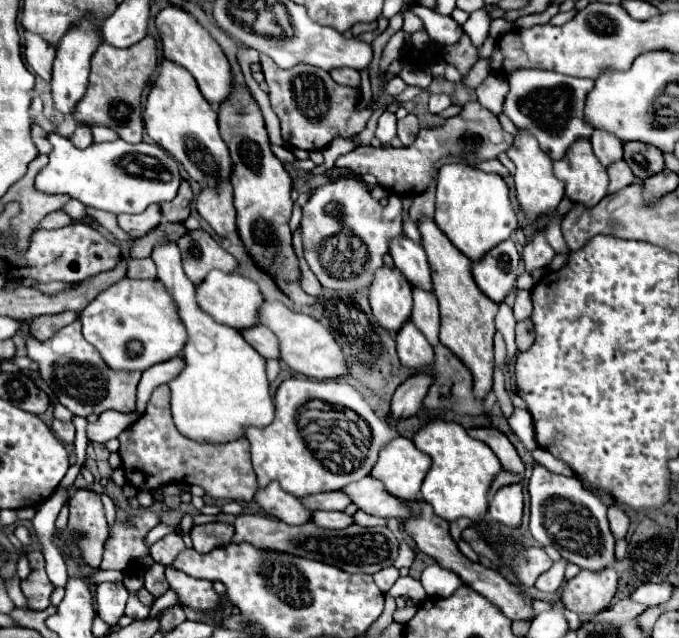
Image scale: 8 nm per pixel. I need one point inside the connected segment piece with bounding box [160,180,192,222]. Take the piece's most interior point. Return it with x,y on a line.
178,210

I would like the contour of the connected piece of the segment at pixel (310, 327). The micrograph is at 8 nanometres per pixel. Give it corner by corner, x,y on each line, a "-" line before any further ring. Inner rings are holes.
264,302
260,308
260,324
268,326
280,340
282,360
294,370
308,378
332,380
348,374
348,358
336,338
312,316
292,312
282,302

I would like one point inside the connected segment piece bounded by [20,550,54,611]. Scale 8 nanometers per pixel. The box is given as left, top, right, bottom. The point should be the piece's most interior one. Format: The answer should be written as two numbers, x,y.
37,588

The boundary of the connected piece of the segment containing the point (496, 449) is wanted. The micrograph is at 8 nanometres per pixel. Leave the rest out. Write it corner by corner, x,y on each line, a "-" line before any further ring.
470,428
468,434
476,440
486,442
492,448
492,452
498,456
498,460
502,462
504,470
510,470
510,472
516,472
516,474
524,472
522,458
518,456
516,448
506,438
506,434
502,434
498,428

